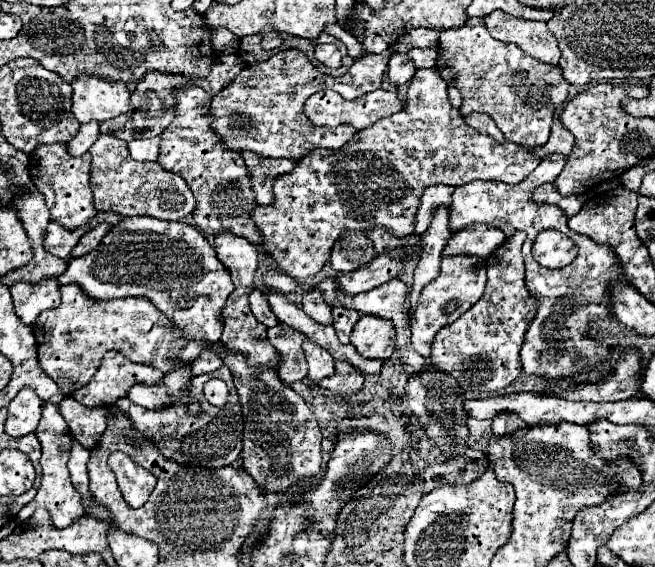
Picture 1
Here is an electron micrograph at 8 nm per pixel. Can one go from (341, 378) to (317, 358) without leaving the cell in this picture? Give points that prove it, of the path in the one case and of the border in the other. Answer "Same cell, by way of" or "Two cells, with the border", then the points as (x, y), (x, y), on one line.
Two cells, with the border (319, 383), (325, 376), (330, 376), (334, 372), (335, 360)

